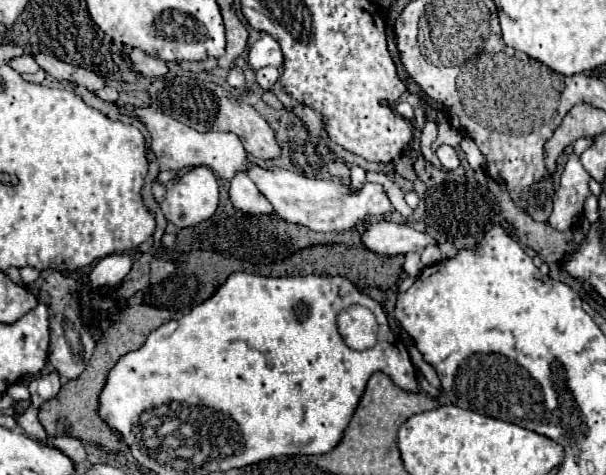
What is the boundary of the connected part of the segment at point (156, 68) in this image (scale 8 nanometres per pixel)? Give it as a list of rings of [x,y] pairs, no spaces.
[[[133,49],[129,57],[131,57],[133,65],[135,65],[145,77],[153,77],[153,79],[155,79],[155,77],[165,77],[165,75],[169,73],[165,61],[161,61],[161,59],[157,59],[157,57],[151,57],[151,55],[147,55],[147,53],[139,51],[139,49]]]

